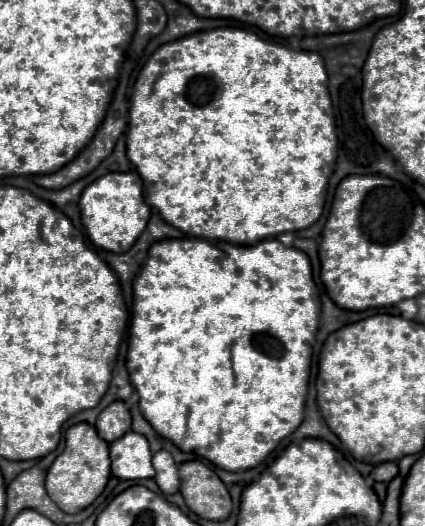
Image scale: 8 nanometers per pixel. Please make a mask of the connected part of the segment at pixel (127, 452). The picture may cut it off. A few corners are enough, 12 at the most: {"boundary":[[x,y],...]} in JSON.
{"boundary":[[127,432],[109,444],[111,472],[153,478],[149,442]]}

